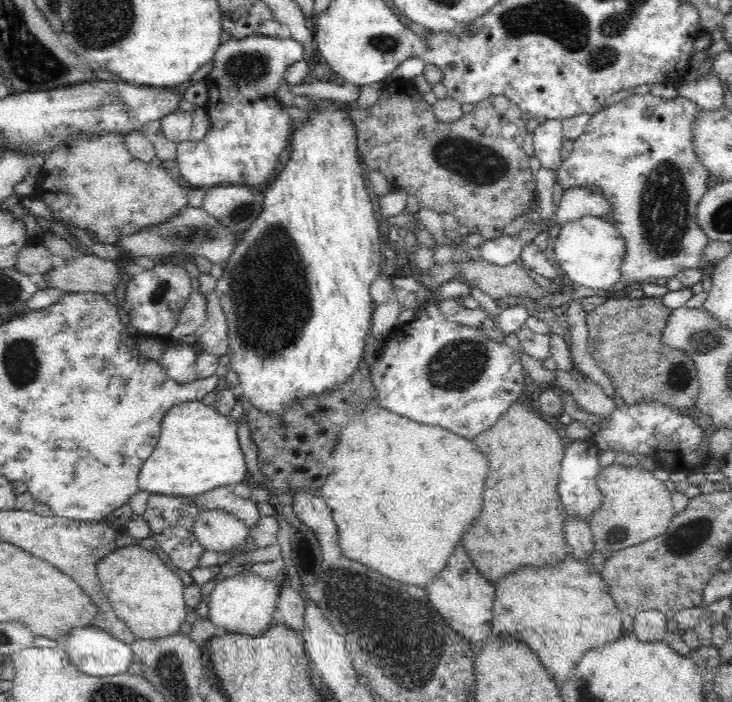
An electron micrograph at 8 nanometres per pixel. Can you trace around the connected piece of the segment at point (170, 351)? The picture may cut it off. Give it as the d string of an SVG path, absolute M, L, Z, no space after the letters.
M185 341L168 342L158 363L166 374L178 384L186 384L197 379L195 371L196 352Z

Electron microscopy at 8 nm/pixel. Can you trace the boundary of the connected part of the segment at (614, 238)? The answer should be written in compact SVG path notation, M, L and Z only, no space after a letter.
M584 216L580 220L562 225L561 232L554 239L553 245L558 269L566 278L570 278L576 286L604 291L610 291L620 286L620 269L618 268L620 268L620 262L624 258L624 239L612 224L603 222L600 217Z

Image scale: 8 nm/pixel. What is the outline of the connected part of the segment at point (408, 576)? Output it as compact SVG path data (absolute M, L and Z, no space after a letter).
M380 405L354 416L332 440L336 446L330 454L331 472L316 492L331 510L342 554L396 582L426 588L447 565L466 524L480 516L488 458L453 432L412 422Z

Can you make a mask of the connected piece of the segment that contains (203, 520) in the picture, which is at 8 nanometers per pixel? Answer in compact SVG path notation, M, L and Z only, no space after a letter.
M202 509L194 522L194 536L203 550L226 553L231 558L254 552L259 546L249 538L248 528L238 517L220 509Z

